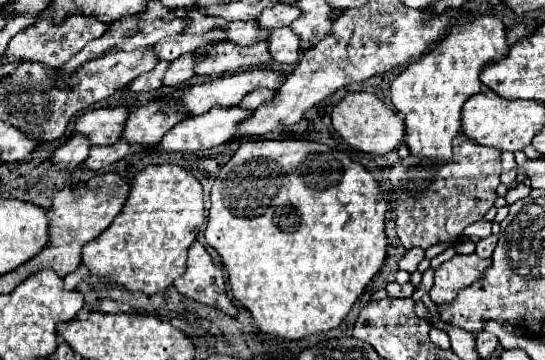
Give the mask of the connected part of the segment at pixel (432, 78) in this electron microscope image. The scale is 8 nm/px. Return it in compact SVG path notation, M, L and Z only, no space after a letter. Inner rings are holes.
M481 16L451 26L449 34L423 58L411 62L391 82L391 102L405 120L405 144L413 156L449 162L453 138L461 132L461 108L479 92L491 90L479 80L485 66L499 62L509 52L505 28L499 18Z

